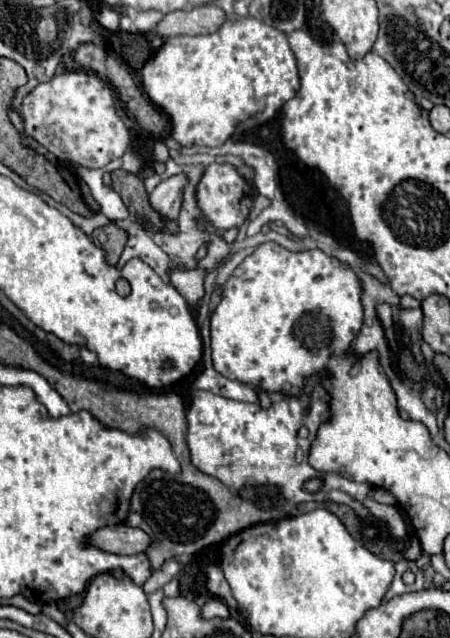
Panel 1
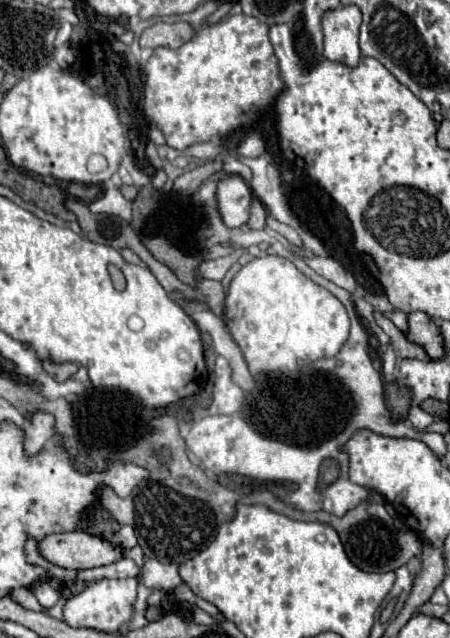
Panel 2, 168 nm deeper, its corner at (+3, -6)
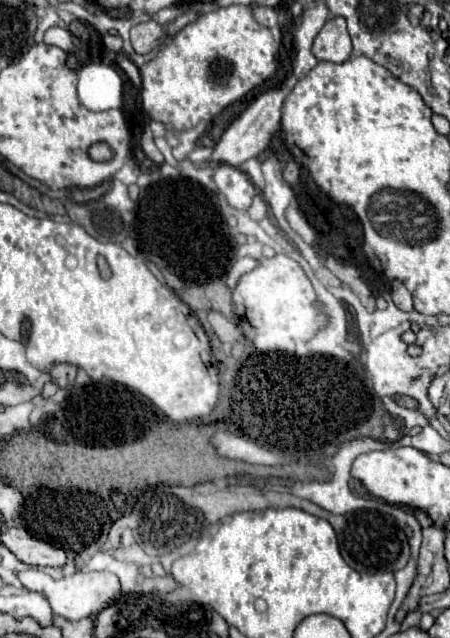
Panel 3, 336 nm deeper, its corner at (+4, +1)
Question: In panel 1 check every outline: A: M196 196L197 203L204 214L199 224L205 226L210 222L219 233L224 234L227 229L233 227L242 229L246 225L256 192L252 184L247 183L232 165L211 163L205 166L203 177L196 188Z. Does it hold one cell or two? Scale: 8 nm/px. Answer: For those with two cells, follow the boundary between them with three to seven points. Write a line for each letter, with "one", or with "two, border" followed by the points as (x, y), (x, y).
A: one

